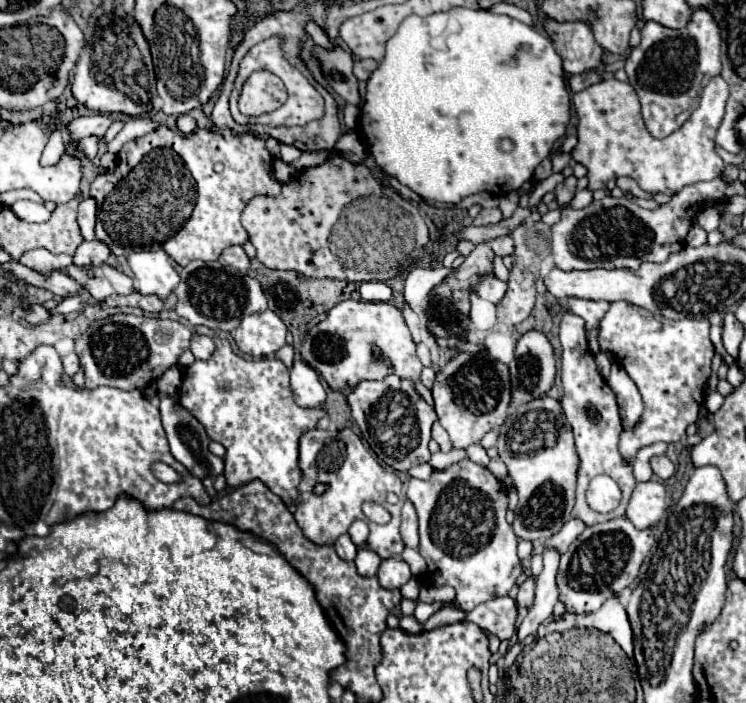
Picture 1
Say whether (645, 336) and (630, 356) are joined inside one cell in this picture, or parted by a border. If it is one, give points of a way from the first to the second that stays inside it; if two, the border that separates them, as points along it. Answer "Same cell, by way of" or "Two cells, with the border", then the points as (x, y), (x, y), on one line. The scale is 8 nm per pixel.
Same cell, by way of (645, 354)

